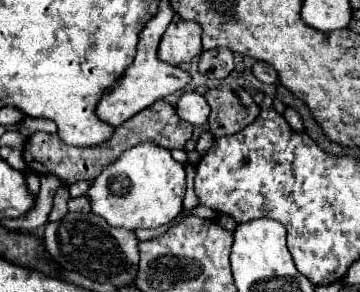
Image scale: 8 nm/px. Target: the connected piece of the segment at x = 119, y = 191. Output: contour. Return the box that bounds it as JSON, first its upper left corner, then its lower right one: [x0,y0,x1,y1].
[90,143,186,229]

